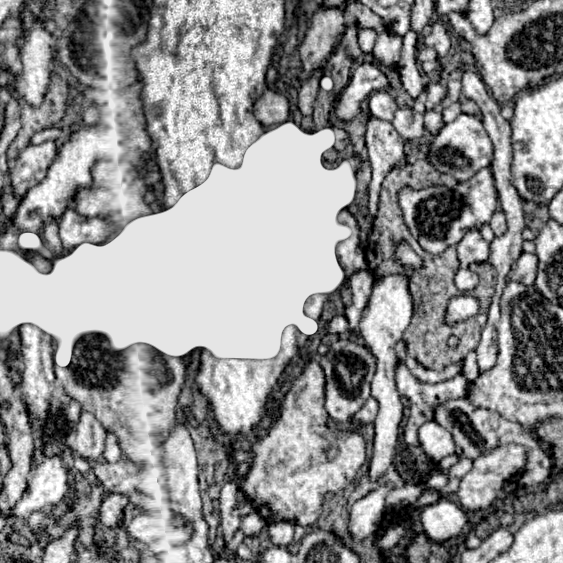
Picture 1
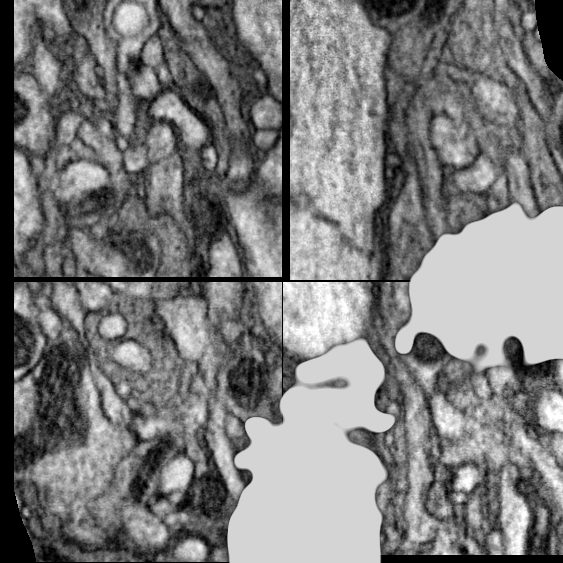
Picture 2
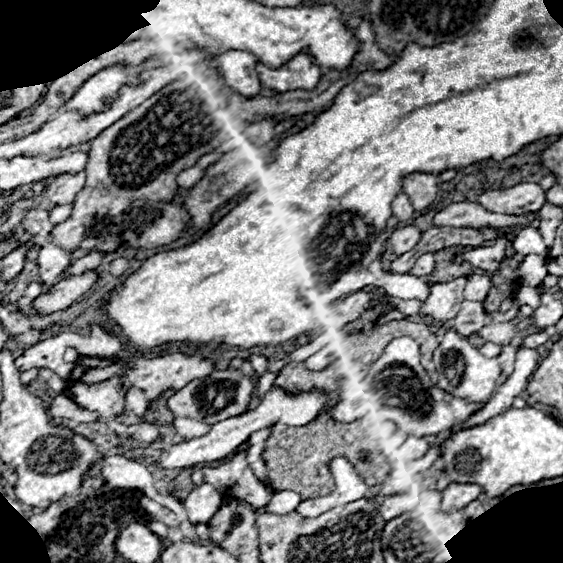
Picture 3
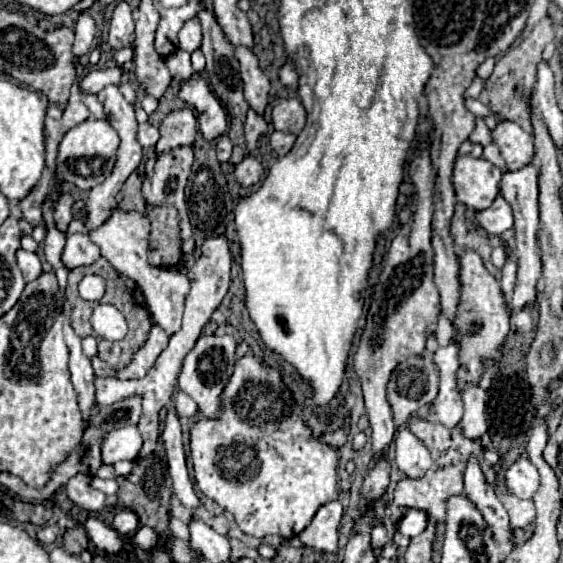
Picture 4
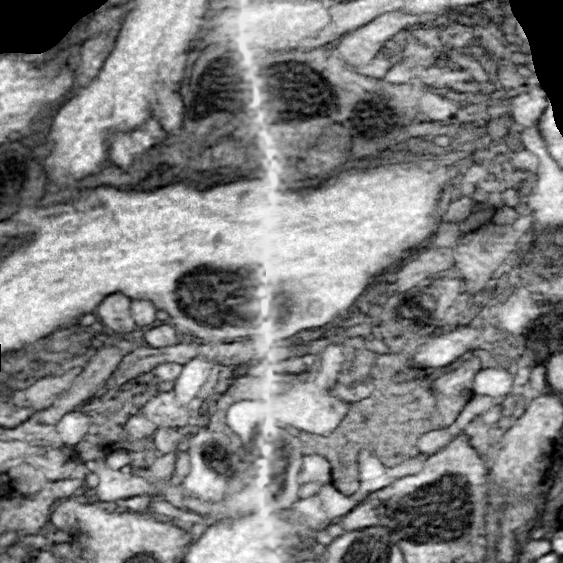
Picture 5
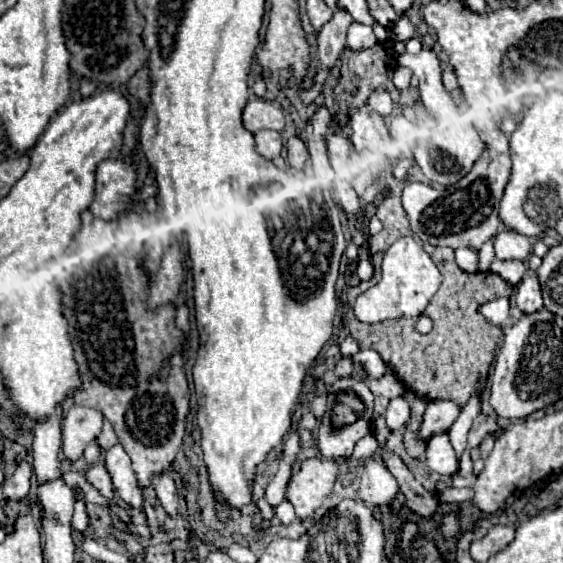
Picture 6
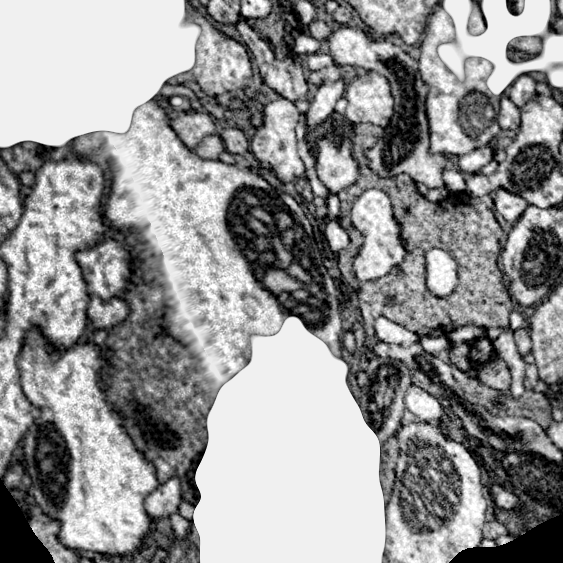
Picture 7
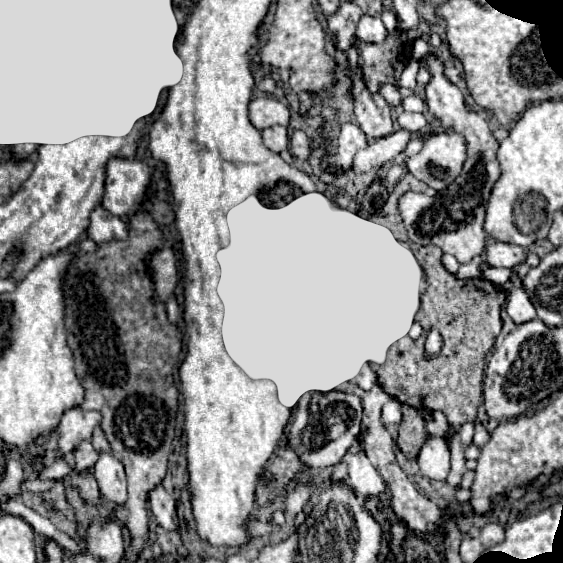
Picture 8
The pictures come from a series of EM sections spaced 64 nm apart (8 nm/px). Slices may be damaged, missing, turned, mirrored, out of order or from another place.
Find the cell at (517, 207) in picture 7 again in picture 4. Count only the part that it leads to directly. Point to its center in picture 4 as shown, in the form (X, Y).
(29, 263)

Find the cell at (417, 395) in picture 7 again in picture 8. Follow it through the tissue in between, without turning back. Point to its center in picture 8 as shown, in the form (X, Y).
(365, 482)

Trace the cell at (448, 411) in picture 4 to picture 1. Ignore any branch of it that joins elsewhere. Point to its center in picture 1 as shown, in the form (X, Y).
(113, 452)

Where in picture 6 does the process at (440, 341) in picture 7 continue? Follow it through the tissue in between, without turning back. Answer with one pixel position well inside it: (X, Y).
(398, 412)

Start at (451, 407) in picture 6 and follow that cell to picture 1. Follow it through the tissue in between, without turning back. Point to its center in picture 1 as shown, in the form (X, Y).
(424, 398)

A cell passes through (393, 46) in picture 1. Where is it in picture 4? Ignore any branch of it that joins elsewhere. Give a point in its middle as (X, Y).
(178, 65)

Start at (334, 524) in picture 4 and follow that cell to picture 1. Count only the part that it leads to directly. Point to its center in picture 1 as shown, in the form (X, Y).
(252, 525)

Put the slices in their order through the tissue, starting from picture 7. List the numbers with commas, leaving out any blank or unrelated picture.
7, 8, 6, 5, 3, 1, 2, 4

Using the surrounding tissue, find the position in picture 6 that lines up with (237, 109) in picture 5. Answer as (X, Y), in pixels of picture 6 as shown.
(121, 282)

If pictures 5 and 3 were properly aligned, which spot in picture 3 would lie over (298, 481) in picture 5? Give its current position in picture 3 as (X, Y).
(394, 425)

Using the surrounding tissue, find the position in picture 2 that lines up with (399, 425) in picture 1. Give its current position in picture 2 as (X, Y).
(212, 453)

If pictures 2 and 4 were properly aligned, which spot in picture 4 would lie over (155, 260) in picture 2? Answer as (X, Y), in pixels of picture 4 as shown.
(149, 236)

